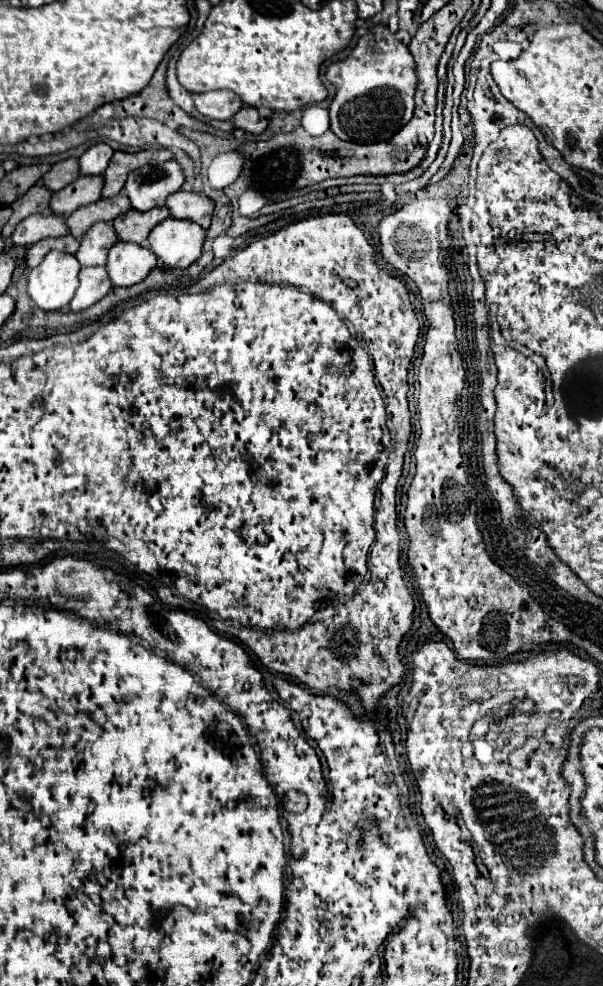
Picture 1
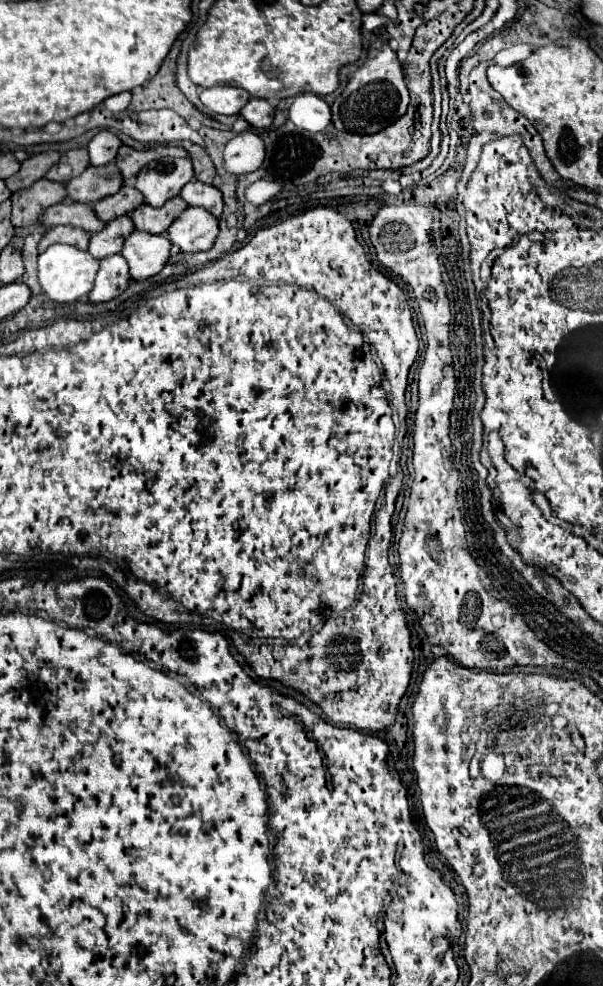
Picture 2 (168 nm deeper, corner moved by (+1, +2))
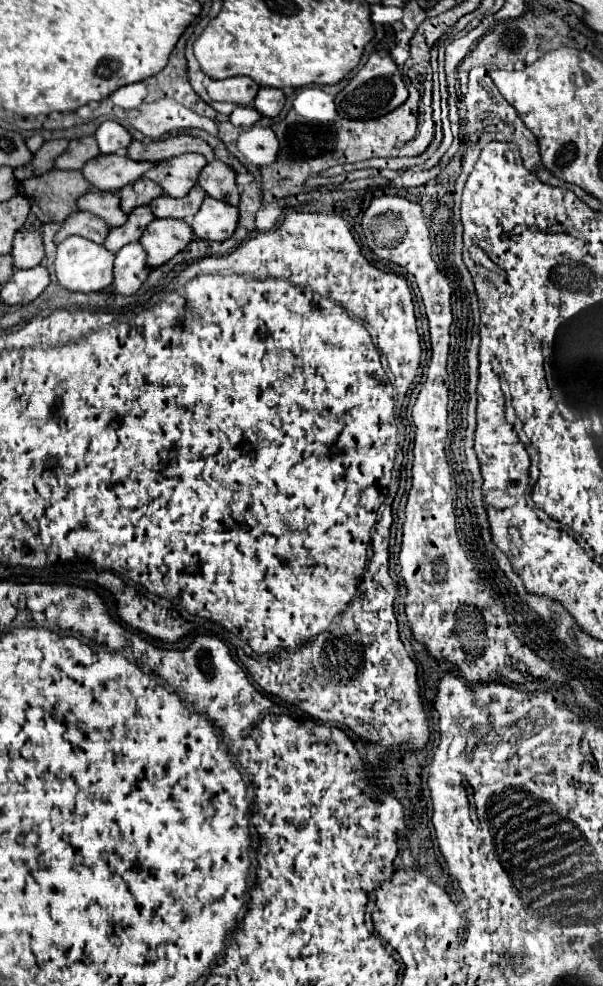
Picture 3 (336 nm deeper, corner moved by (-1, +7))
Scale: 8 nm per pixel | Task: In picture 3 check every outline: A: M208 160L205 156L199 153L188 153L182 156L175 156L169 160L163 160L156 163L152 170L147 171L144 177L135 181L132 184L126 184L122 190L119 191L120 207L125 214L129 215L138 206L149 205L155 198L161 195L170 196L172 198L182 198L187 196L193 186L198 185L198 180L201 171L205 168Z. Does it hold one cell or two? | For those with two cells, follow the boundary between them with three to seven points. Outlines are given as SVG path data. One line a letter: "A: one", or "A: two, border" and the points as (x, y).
A: two, border (144, 177), (156, 182), (162, 188), (164, 194)

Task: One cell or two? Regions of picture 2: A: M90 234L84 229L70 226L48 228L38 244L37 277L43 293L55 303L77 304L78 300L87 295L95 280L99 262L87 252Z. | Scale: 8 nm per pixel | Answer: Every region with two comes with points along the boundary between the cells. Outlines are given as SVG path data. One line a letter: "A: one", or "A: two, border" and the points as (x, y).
A: two, border (86, 250), (81, 250), (70, 244), (57, 242), (49, 245), (39, 254)

